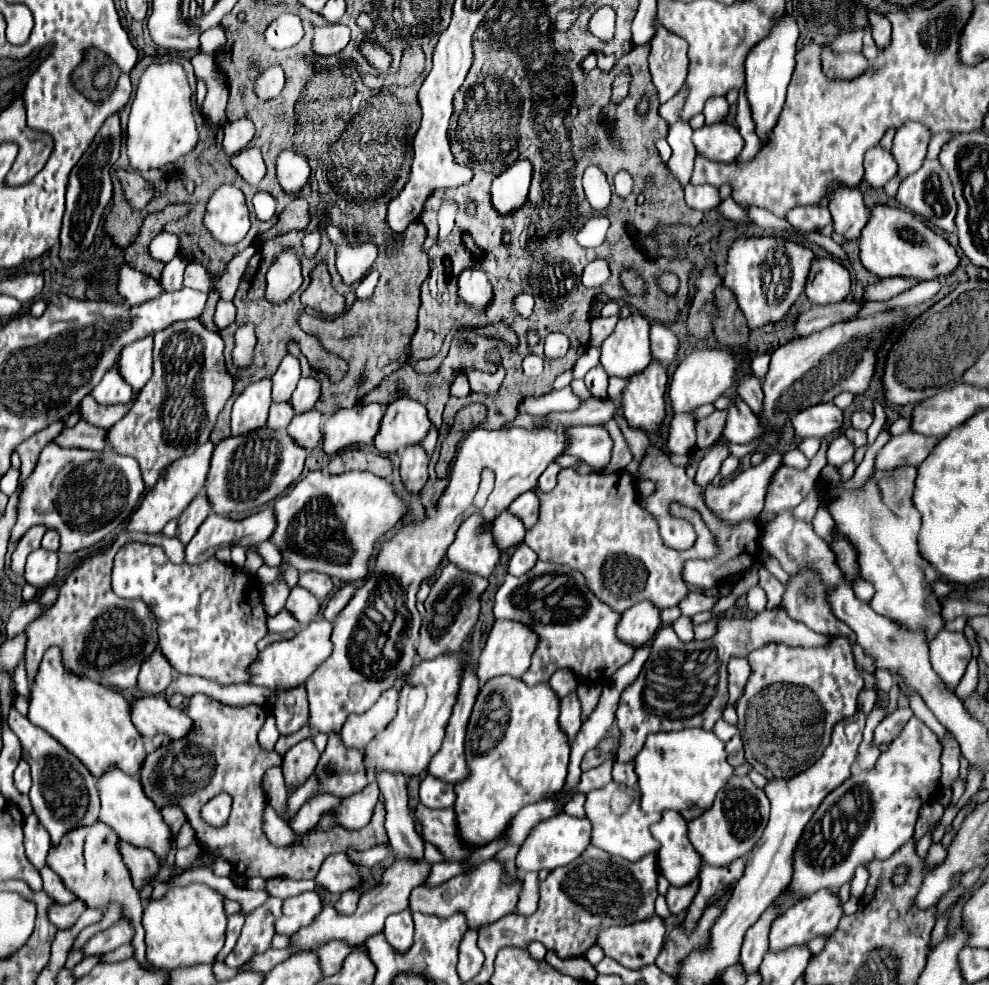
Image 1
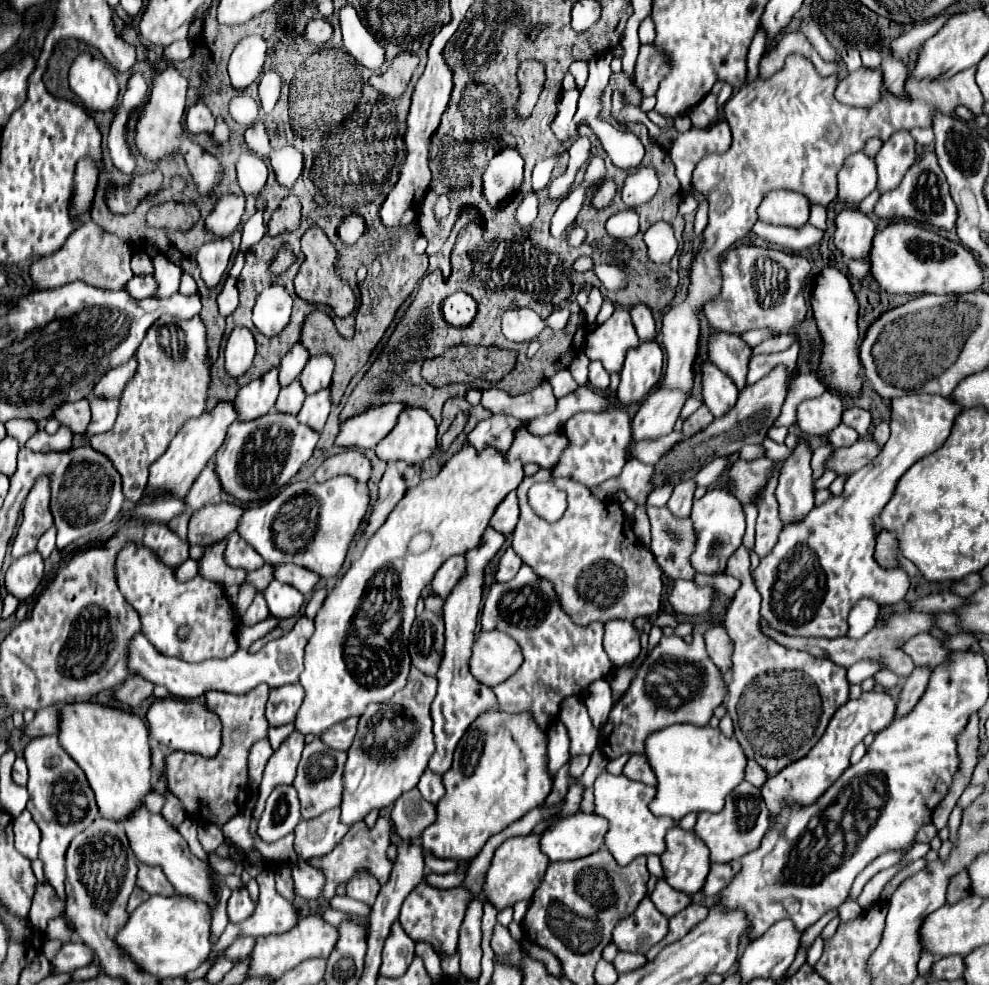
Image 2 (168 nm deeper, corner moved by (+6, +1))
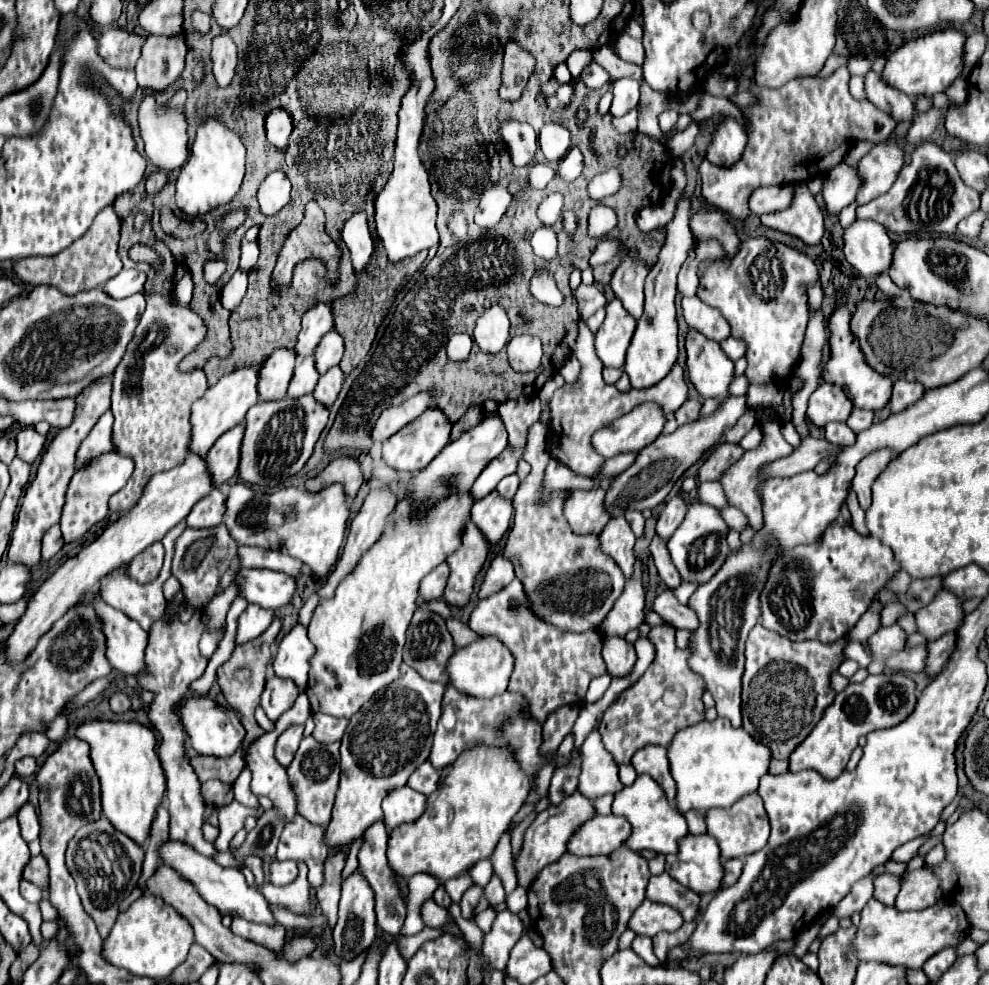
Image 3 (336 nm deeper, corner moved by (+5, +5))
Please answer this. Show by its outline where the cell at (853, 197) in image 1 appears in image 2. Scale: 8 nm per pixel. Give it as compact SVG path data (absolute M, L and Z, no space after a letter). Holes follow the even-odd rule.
M845 209L835 219L835 247L847 259L869 259L877 225L857 209Z

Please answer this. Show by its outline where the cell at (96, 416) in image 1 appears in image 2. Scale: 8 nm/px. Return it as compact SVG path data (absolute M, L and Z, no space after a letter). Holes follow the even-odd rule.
M81 399L75 403L63 403L61 407L55 409L53 419L57 419L63 427L69 427L73 433L81 435L85 433L89 421L91 421L91 411L89 411L89 401Z

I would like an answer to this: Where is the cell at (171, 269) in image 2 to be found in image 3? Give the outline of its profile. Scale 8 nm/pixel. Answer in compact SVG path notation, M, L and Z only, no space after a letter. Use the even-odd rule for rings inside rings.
M148 291L146 311L136 327L134 339L126 349L124 359L114 371L112 385L112 443L114 451L132 457L134 473L128 479L128 485L120 489L110 499L110 511L128 511L136 505L142 495L144 485L154 473L168 471L180 465L188 455L188 415L196 399L206 391L204 371L196 369L184 373L178 369L180 361L192 353L206 337L206 325L200 315L190 307L178 307L170 303L164 295ZM138 353L142 353L138 361Z

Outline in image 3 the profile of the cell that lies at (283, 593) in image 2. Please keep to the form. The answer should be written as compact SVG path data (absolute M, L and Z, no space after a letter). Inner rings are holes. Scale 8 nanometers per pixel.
M240 569L236 583L240 585L240 595L250 603L258 603L264 609L280 609L288 605L296 591L296 581L288 575L278 575L276 571L256 571Z

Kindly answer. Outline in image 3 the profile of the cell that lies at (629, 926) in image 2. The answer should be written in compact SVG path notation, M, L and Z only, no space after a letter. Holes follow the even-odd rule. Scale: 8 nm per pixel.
M646 899L630 917L628 929L632 929L636 935L654 937L660 931L676 931L682 923L684 919L678 911L674 911L668 905Z

